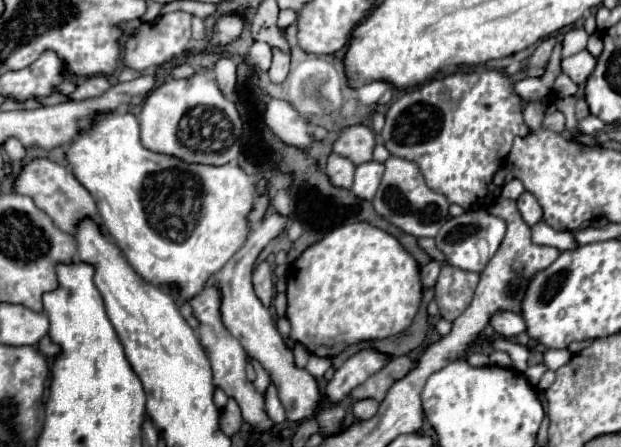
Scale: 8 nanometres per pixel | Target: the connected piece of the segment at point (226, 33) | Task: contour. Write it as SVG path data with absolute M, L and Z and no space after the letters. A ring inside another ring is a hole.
M225 16L219 18L215 24L215 38L213 44L227 44L235 40L243 30L243 18L239 16Z

